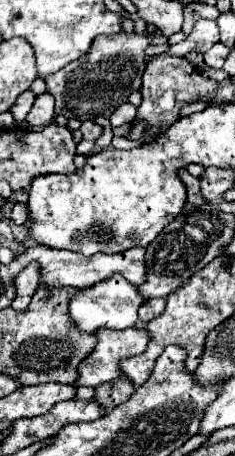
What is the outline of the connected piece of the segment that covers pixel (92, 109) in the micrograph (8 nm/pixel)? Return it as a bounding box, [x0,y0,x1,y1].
[45,32,151,122]

